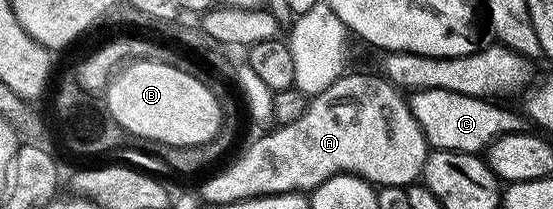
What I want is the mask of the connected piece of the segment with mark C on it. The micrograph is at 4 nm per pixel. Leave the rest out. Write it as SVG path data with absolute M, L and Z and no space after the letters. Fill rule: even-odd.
M415 90L408 99L409 110L420 124L428 145L434 150L458 150L464 154L480 155L494 138L519 130L523 126L520 113L512 114L501 106L492 106L484 98L464 98L446 90Z

